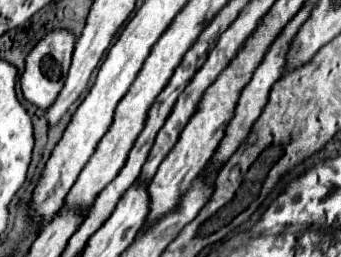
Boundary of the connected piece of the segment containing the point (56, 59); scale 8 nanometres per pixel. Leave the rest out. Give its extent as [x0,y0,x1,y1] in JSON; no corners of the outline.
[20,29,76,109]

